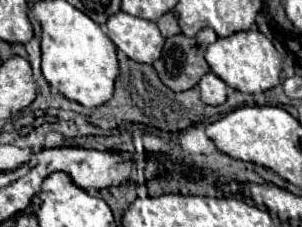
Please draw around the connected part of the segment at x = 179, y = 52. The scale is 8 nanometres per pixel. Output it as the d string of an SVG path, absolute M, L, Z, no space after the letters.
M212 28L200 30L194 38L188 38L184 34L166 38L160 60L152 64L158 72L158 78L174 92L194 88L210 70L204 54L208 44L212 44L216 38L218 36Z

